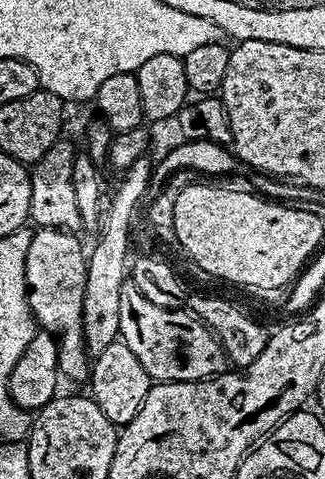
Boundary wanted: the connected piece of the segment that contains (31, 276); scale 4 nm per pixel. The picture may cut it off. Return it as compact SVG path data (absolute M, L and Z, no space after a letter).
M37 228L25 259L25 281L30 311L35 322L55 334L58 343L57 363L63 378L85 382L89 378L90 357L82 337L82 309L86 253L77 234L69 230Z

